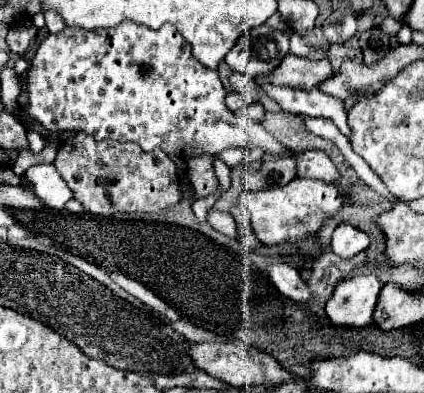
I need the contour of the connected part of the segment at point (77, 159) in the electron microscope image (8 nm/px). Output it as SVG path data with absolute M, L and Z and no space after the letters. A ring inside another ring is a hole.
M75 134L73 138L65 140L59 146L55 168L67 182L67 186L75 192L75 198L83 202L87 212L103 212L107 216L115 212L159 212L175 206L181 200L175 162L159 148L143 152L135 142L111 142L111 140L95 142L87 134Z

